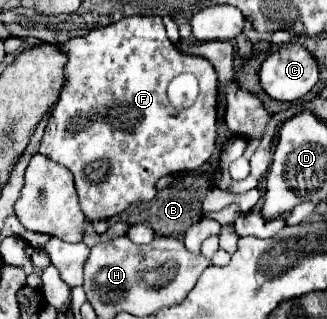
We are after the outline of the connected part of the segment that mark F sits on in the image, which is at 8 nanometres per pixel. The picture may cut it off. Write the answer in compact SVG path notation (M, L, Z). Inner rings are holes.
M127 16L85 36L67 40L59 48L67 54L65 86L45 128L39 152L73 172L81 210L87 220L103 220L123 212L133 202L151 200L155 196L155 182L161 176L197 170L211 158L217 138L217 72L209 60L179 52L167 38L161 16ZM181 72L195 74L201 92L193 106L175 110L167 98L167 84Z

